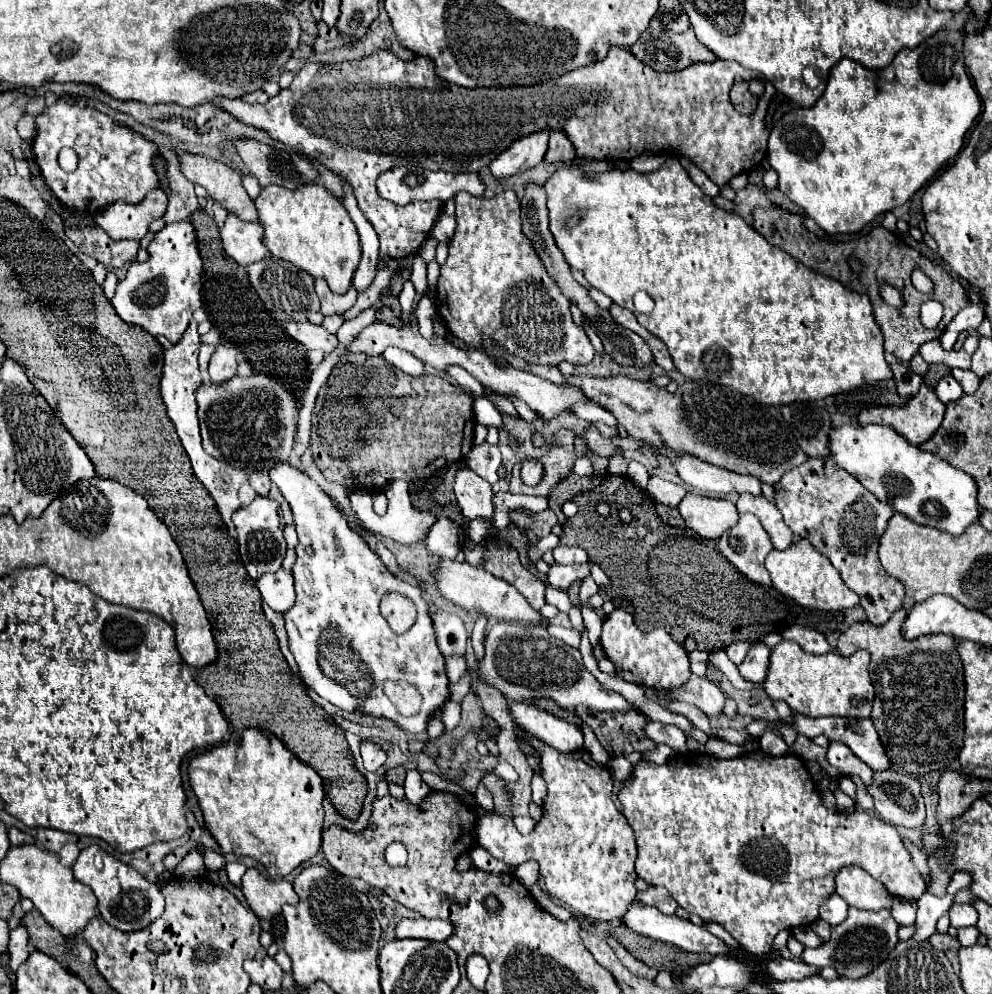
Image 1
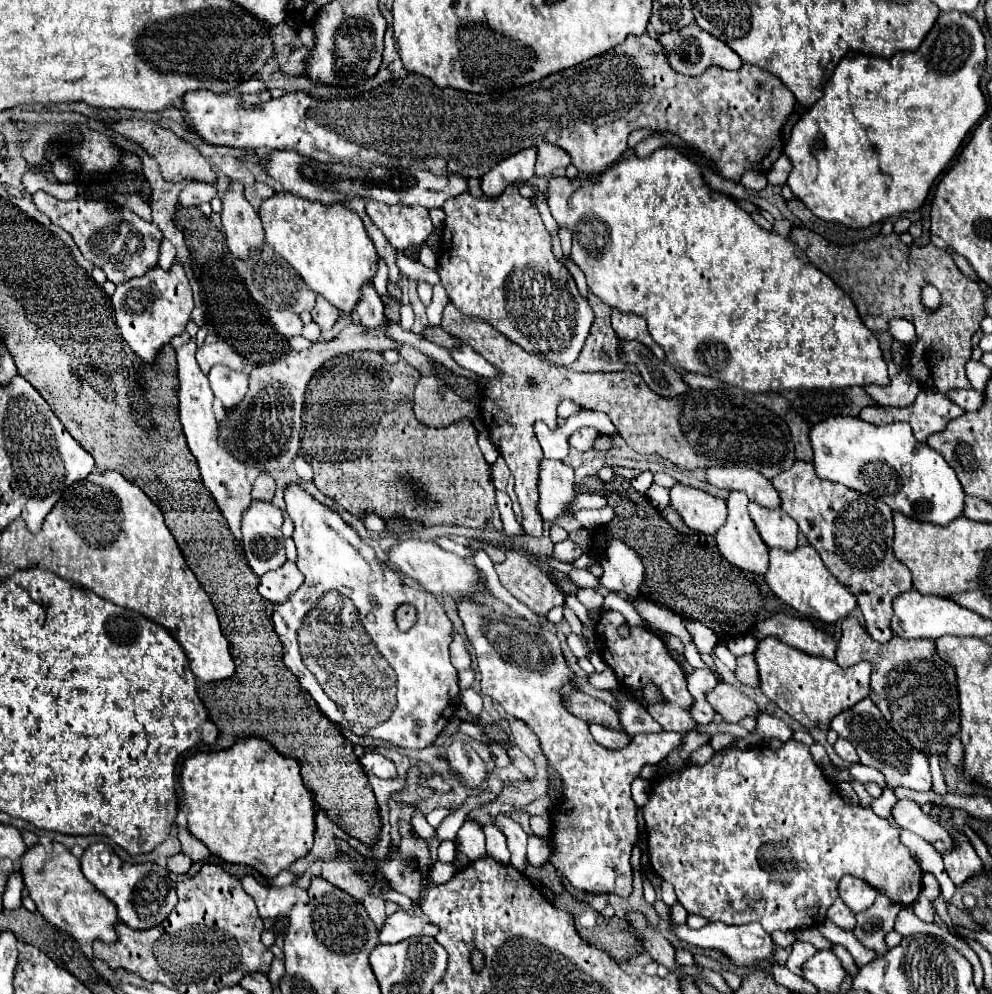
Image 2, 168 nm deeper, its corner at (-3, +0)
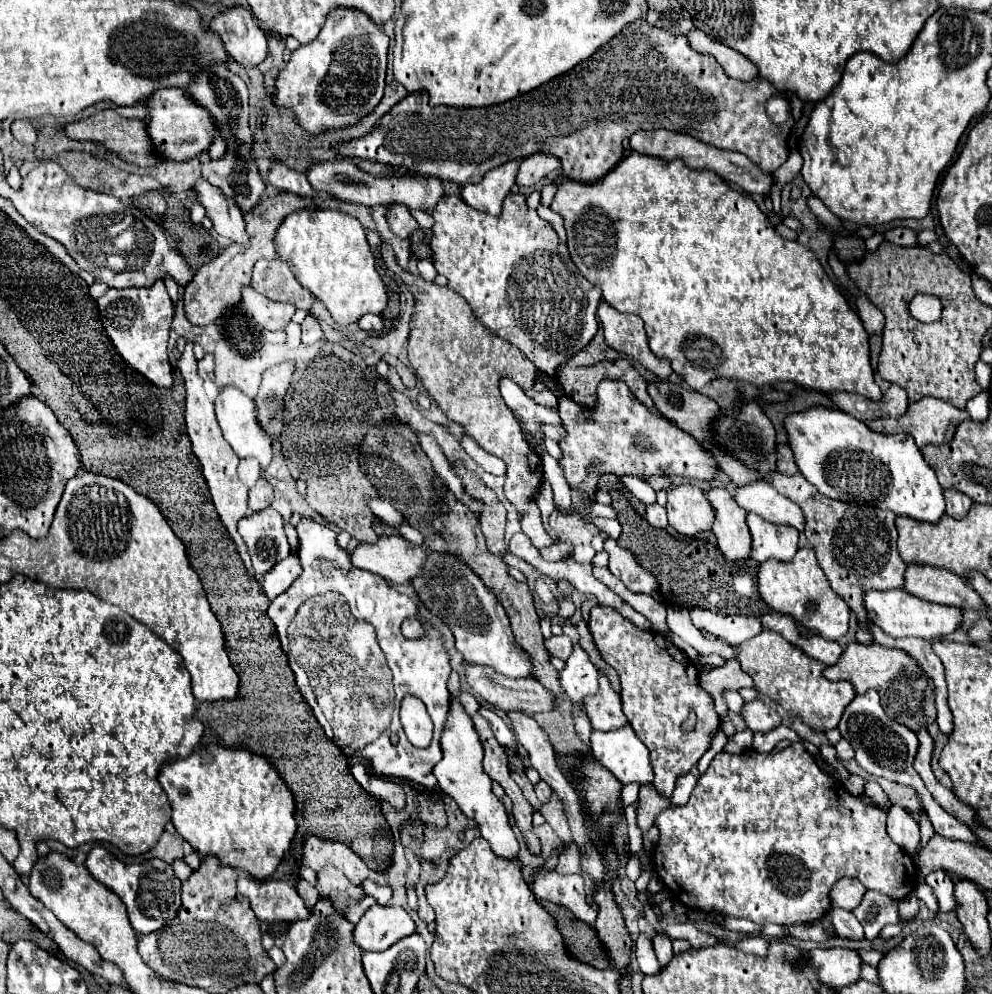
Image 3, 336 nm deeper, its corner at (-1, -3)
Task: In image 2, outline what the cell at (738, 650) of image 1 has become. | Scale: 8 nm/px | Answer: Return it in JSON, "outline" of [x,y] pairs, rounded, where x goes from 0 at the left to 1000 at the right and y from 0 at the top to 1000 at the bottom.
{"outline":[[[747,638],[747,640],[737,642],[733,650],[735,650],[735,654],[737,654],[741,660],[749,660],[749,658],[759,658],[759,656],[761,656],[763,644],[761,644],[757,638]]]}

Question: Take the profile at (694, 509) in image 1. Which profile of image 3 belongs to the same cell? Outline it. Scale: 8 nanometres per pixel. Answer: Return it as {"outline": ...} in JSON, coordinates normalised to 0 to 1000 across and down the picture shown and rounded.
{"outline":[[[689,486],[672,494],[672,518],[674,528],[693,540],[715,534],[721,522],[711,494],[697,486]]]}

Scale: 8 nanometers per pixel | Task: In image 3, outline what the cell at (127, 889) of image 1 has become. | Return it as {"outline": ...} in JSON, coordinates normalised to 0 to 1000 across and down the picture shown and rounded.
{"outline":[[[97,851],[88,860],[86,872],[102,890],[122,902],[128,912],[128,923],[138,939],[154,939],[168,931],[182,910],[182,886],[176,882],[172,870],[162,864],[150,864],[142,870],[126,870],[104,851]]]}

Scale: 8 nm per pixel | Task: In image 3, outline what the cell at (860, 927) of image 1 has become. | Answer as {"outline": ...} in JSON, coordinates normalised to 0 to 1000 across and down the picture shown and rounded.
{"outline":[[[874,896],[868,910],[860,916],[872,935],[872,945],[880,947],[886,943],[888,935],[898,929],[906,929],[906,910],[884,896]]]}

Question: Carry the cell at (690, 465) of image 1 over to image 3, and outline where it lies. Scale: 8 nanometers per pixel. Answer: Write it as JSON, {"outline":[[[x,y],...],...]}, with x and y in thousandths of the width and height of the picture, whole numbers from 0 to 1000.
{"outline":[[[759,484],[741,492],[741,504],[751,514],[759,514],[769,522],[779,526],[791,526],[805,534],[809,534],[809,516],[807,512],[793,502],[791,498],[783,496],[775,484]]]}

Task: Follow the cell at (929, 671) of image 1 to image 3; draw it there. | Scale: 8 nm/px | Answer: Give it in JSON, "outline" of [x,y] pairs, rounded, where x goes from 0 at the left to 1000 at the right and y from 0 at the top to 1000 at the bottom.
{"outline":[[[858,645],[846,665],[830,675],[830,679],[838,685],[854,683],[860,687],[862,695],[870,699],[874,693],[884,693],[888,699],[888,707],[892,717],[902,723],[904,727],[910,727],[912,731],[918,731],[918,735],[926,735],[926,731],[936,731],[945,725],[945,711],[943,711],[943,687],[941,683],[934,683],[930,679],[930,673],[918,659],[906,653],[894,653],[884,647],[870,649],[864,645]]]}

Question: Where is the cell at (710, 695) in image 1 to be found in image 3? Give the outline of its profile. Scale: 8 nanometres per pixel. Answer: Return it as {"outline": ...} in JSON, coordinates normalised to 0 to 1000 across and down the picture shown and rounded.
{"outline":[[[765,703],[753,705],[749,709],[747,721],[757,735],[777,735],[779,731],[783,731],[787,727],[787,721]]]}

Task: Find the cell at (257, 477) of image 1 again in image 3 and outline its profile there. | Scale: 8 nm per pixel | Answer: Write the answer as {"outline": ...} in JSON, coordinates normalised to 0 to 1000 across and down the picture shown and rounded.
{"outline":[[[261,482],[253,492],[251,492],[251,510],[255,514],[263,514],[269,512],[275,504],[275,490],[271,488],[269,482]]]}

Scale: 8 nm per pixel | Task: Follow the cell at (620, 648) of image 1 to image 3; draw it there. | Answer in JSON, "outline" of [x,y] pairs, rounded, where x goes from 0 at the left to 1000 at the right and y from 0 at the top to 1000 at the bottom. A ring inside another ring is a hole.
{"outline":[[[602,609],[596,613],[594,635],[610,667],[614,667],[626,683],[628,717],[640,733],[642,741],[654,752],[660,776],[660,794],[674,802],[680,784],[697,776],[697,772],[715,754],[717,739],[725,733],[725,721],[719,705],[703,685],[701,669],[672,641],[662,635],[646,635],[624,615]],[[697,723],[697,731],[689,731]]]}

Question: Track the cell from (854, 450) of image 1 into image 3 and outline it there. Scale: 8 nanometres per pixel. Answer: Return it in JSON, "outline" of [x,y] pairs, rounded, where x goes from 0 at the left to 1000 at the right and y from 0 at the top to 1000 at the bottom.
{"outline":[[[820,409],[809,415],[795,418],[791,422],[791,432],[795,436],[805,476],[809,476],[811,482],[826,492],[826,496],[854,506],[874,506],[886,512],[898,512],[902,518],[934,526],[943,526],[953,518],[951,490],[947,488],[941,470],[930,462],[926,450],[922,450],[922,444],[916,438],[886,438],[856,415],[834,409]]]}

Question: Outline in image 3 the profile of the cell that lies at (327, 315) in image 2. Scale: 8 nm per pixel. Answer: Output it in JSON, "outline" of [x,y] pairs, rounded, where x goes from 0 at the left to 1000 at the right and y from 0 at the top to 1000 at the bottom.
{"outline":[[[314,315],[303,325],[303,331],[305,331],[305,347],[314,347],[314,345],[326,341],[326,331],[324,331],[320,319]]]}

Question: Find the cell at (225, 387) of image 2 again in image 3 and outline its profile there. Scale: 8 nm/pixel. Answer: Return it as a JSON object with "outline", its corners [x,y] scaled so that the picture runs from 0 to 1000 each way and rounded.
{"outline":[[[225,387],[221,391],[221,395],[219,395],[215,405],[217,405],[217,415],[219,415],[221,430],[225,434],[225,440],[235,450],[235,454],[241,460],[257,460],[263,466],[263,470],[267,472],[273,466],[275,452],[273,452],[271,438],[261,430],[261,426],[257,422],[257,407],[255,407],[255,403],[243,391],[239,391],[235,387]]]}

